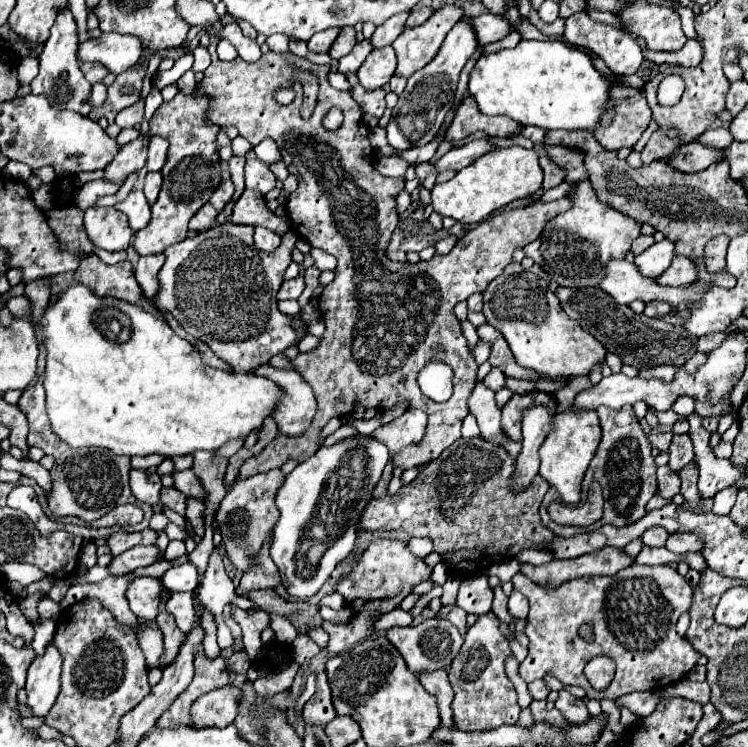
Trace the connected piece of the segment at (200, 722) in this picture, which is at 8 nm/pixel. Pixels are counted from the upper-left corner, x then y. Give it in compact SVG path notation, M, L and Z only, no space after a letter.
M236 687L214 689L192 703L192 727L226 727L238 715L238 703L242 701L242 691Z

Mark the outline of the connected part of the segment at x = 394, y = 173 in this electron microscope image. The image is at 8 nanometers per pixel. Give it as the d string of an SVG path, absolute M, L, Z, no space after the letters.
M376 157L376 169L384 177L404 177L408 163L398 157Z

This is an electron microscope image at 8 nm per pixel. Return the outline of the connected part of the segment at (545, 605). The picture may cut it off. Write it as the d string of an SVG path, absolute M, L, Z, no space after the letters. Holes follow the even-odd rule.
M630 565L618 571L618 575L614 577L578 577L554 589L538 587L522 573L516 573L512 577L512 583L514 589L524 593L530 601L528 625L524 629L530 645L528 645L528 657L520 663L520 675L526 683L542 679L542 675L548 671L554 677L558 677L564 685L582 687L586 691L586 697L590 699L616 699L618 695L626 695L632 691L650 691L650 689L660 691L672 683L678 683L690 673L690 669L696 667L700 659L700 653L694 651L690 641L676 633L678 617L686 613L692 605L692 587L670 565L658 565L658 567ZM584 623L592 625L594 641L586 641L584 637L580 637L580 627ZM598 655L610 657L616 663L614 679L604 691L596 691L584 675L586 663Z

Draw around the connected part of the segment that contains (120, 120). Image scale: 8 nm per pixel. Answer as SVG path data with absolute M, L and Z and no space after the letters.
M140 97L138 103L134 103L132 107L126 107L122 109L118 115L116 115L116 125L120 129L124 127L138 127L144 119L144 99Z

